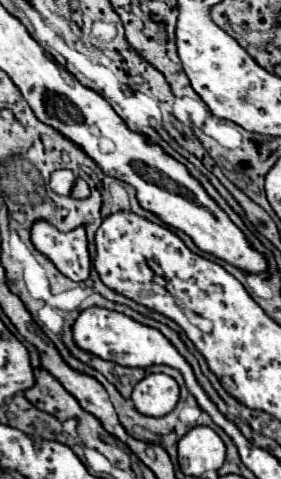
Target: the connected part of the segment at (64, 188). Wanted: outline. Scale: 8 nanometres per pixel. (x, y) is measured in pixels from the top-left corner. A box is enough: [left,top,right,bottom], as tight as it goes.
[50,169,76,195]

